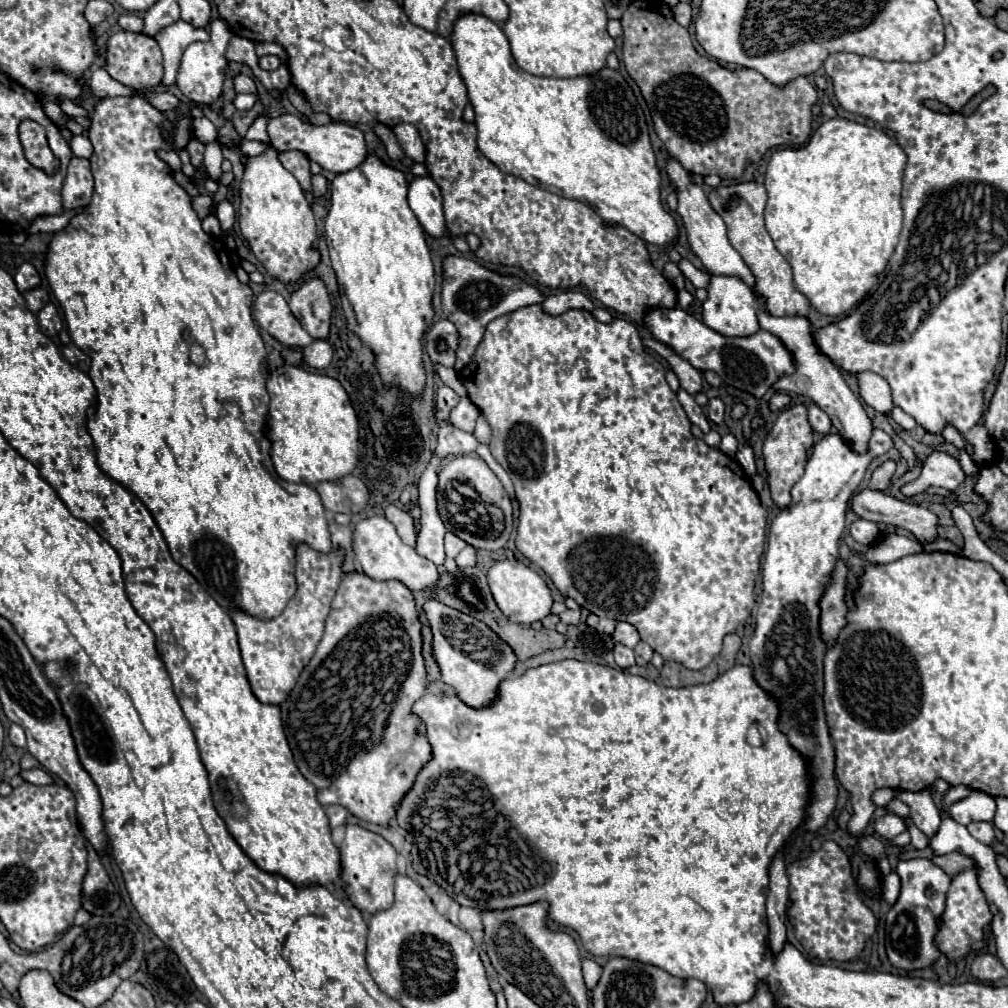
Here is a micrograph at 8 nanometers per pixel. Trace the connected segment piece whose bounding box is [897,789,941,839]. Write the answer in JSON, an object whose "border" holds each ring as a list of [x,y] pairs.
{"border":[[[925,789],[925,791],[897,791],[897,797],[905,803],[909,803],[911,807],[911,819],[915,823],[917,829],[921,829],[927,839],[933,839],[939,831],[939,825],[941,825],[941,817],[939,817],[939,811],[931,799],[931,791]]]}

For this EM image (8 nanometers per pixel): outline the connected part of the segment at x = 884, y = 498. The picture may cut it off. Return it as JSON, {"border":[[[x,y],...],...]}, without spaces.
{"border":[[[873,489],[859,491],[857,495],[853,495],[849,503],[853,513],[861,519],[903,527],[911,531],[919,541],[935,539],[937,517],[919,505],[899,501],[883,491],[873,491]]]}

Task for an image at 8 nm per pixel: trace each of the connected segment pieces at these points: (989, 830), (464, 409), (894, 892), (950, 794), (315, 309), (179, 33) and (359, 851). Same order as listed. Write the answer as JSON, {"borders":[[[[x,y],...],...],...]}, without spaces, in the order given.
{"borders":[[[[969,823],[967,829],[969,829],[969,833],[971,833],[977,841],[981,841],[981,843],[985,843],[985,845],[991,845],[993,839],[995,839],[993,825],[991,825],[991,823]]],[[[467,397],[461,399],[457,403],[457,407],[451,411],[451,423],[467,433],[471,433],[475,429],[477,417],[479,417],[479,409]]],[[[889,873],[883,879],[883,899],[887,903],[895,903],[899,897],[899,875],[897,873]]],[[[951,787],[951,789],[945,793],[945,797],[943,797],[943,805],[949,807],[951,803],[955,803],[955,801],[959,801],[959,799],[963,799],[963,797],[967,797],[969,793],[971,793],[969,787]]],[[[311,277],[297,291],[293,291],[289,307],[313,339],[327,339],[333,307],[321,277]]],[[[179,19],[175,25],[169,25],[159,31],[159,35],[155,35],[155,41],[163,51],[163,59],[167,59],[167,71],[161,83],[165,87],[171,87],[177,83],[177,69],[187,45],[191,45],[193,41],[209,41],[209,35],[205,29],[195,29]]],[[[361,825],[345,827],[345,839],[341,843],[341,887],[357,909],[375,913],[387,909],[393,903],[393,877],[397,873],[395,859],[397,851],[381,835],[371,833]]]]}

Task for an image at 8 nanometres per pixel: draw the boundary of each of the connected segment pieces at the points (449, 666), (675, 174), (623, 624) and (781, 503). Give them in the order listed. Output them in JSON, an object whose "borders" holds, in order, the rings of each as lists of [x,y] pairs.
{"borders":[[[[435,599],[427,601],[423,609],[433,629],[433,655],[439,663],[443,681],[453,687],[455,695],[465,705],[473,709],[489,707],[499,695],[501,681],[505,681],[515,669],[515,651],[491,627],[471,615],[451,609]]],[[[669,157],[667,159],[667,175],[669,175],[669,181],[671,185],[675,187],[675,193],[677,193],[677,201],[679,201],[679,207],[677,207],[677,213],[687,229],[687,241],[689,241],[689,247],[693,249],[693,253],[701,259],[701,263],[705,265],[705,269],[713,275],[737,275],[741,277],[749,287],[753,287],[755,279],[749,271],[749,267],[745,265],[745,261],[741,259],[741,255],[731,247],[729,239],[727,239],[727,229],[725,229],[725,223],[723,219],[713,211],[713,207],[709,205],[709,199],[707,195],[703,193],[701,185],[693,183],[691,179],[691,173],[687,169],[681,167],[681,163],[675,159],[675,157]]],[[[619,621],[617,623],[617,629],[615,629],[615,633],[613,633],[613,637],[619,641],[619,643],[623,643],[623,645],[627,645],[627,647],[635,647],[637,643],[639,643],[639,633],[637,633],[637,629],[631,625],[631,623],[627,623],[627,621]]],[[[793,405],[781,411],[777,417],[775,425],[771,427],[765,443],[763,443],[763,457],[765,457],[765,469],[769,475],[769,489],[771,497],[777,507],[787,507],[791,503],[791,487],[801,479],[805,463],[807,463],[807,453],[813,447],[813,429],[807,421],[807,407],[805,405]]]]}

